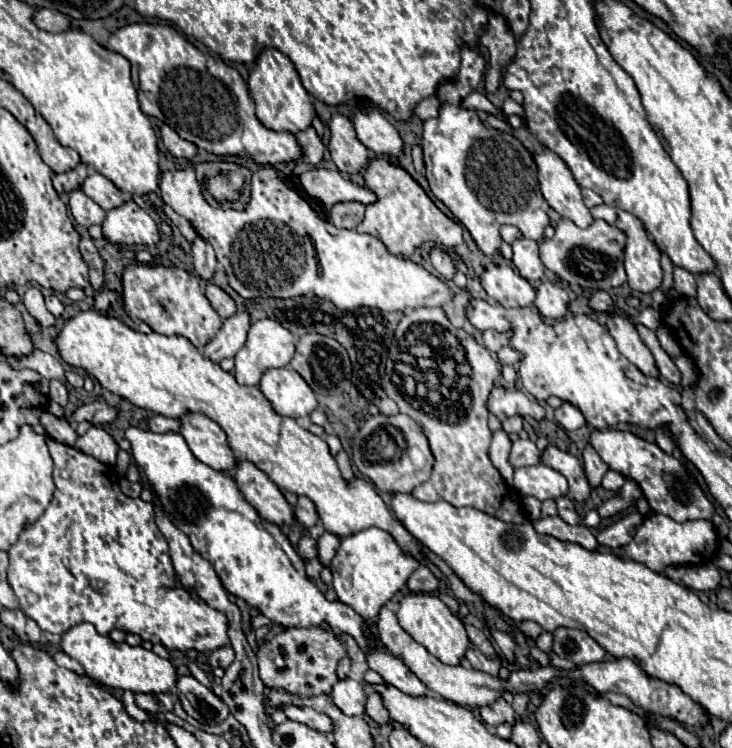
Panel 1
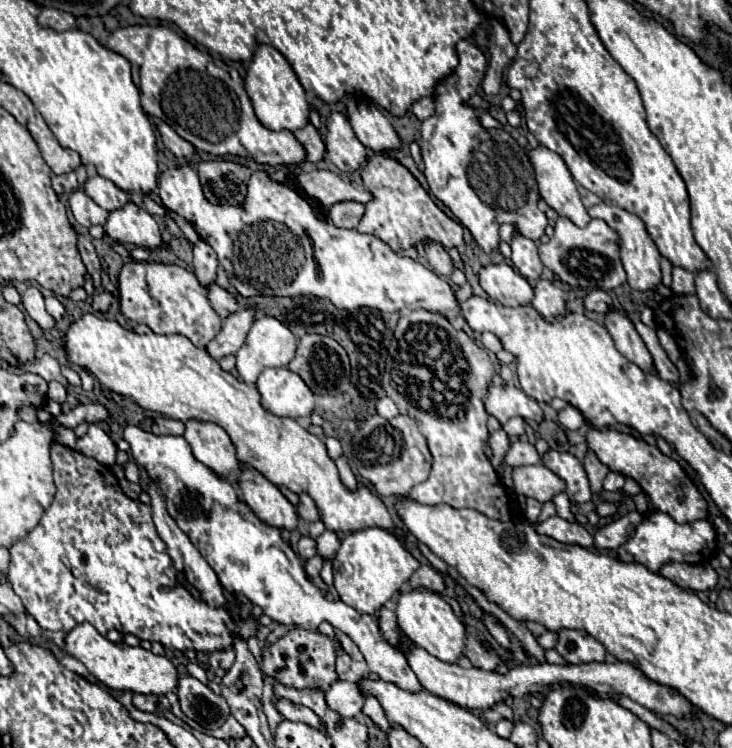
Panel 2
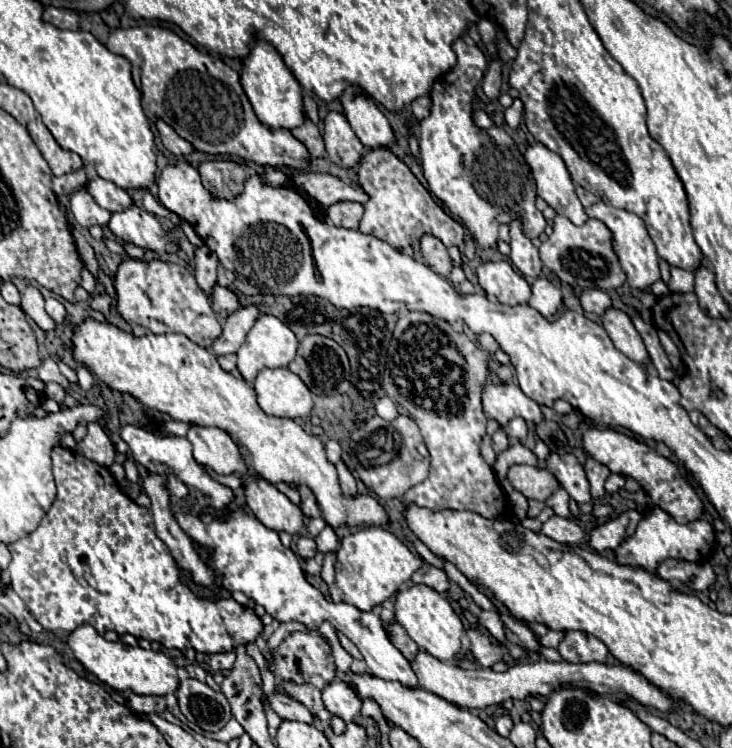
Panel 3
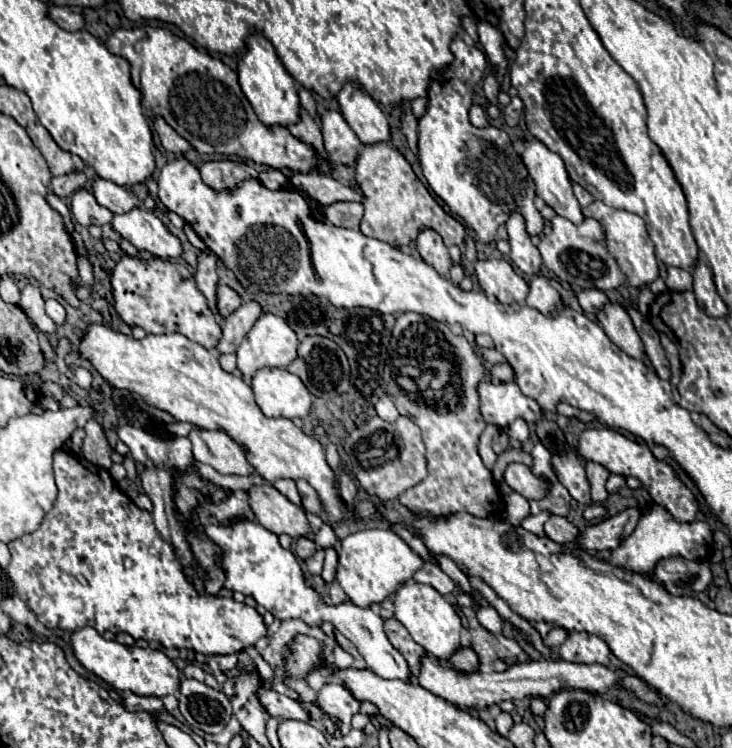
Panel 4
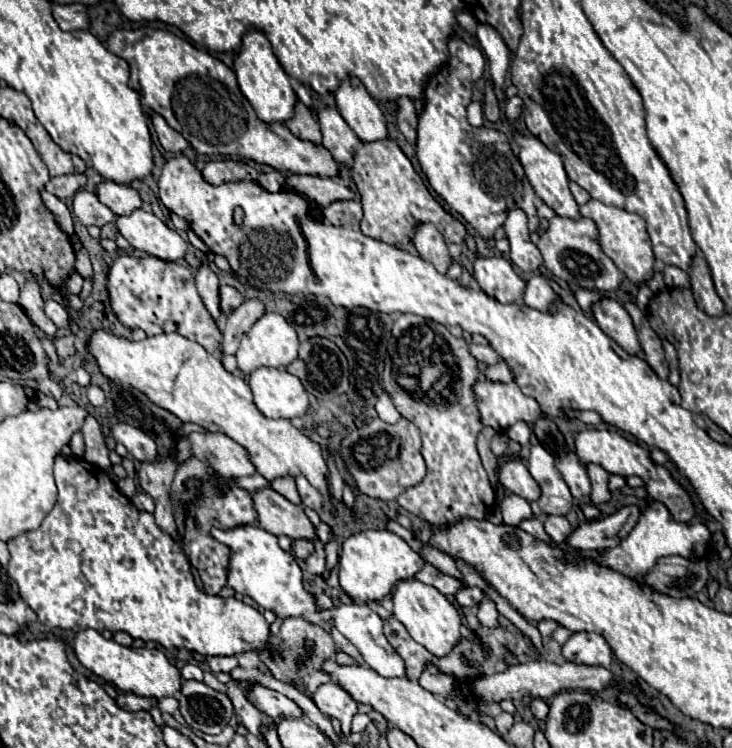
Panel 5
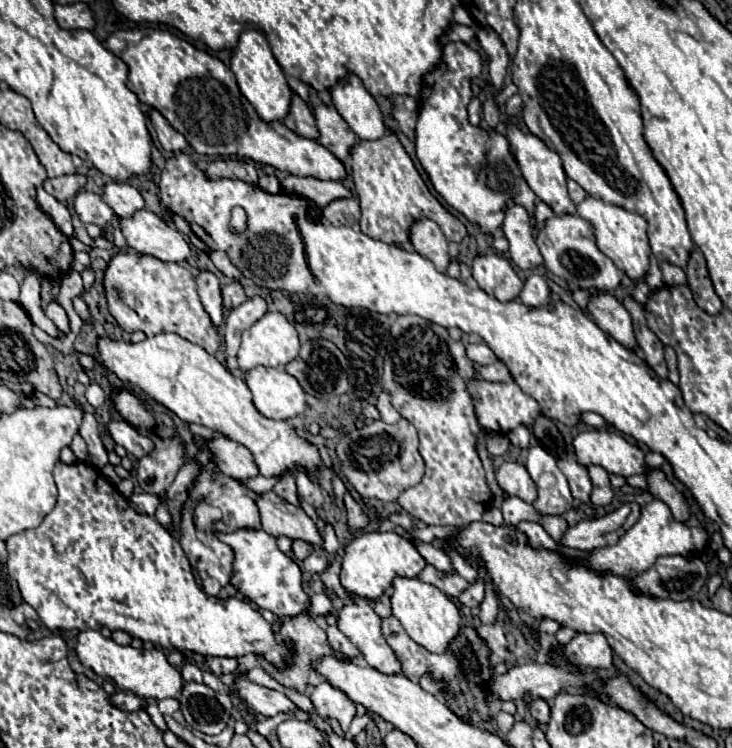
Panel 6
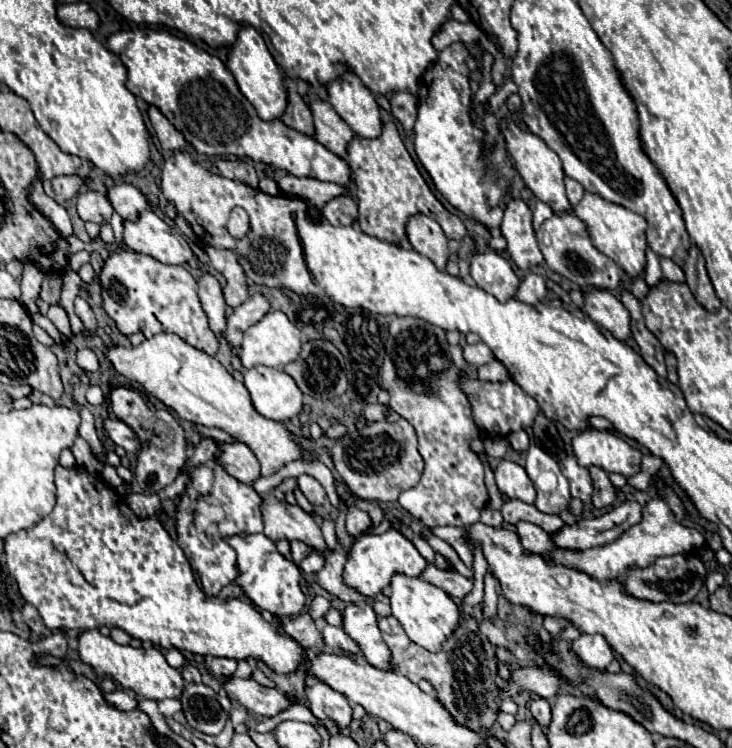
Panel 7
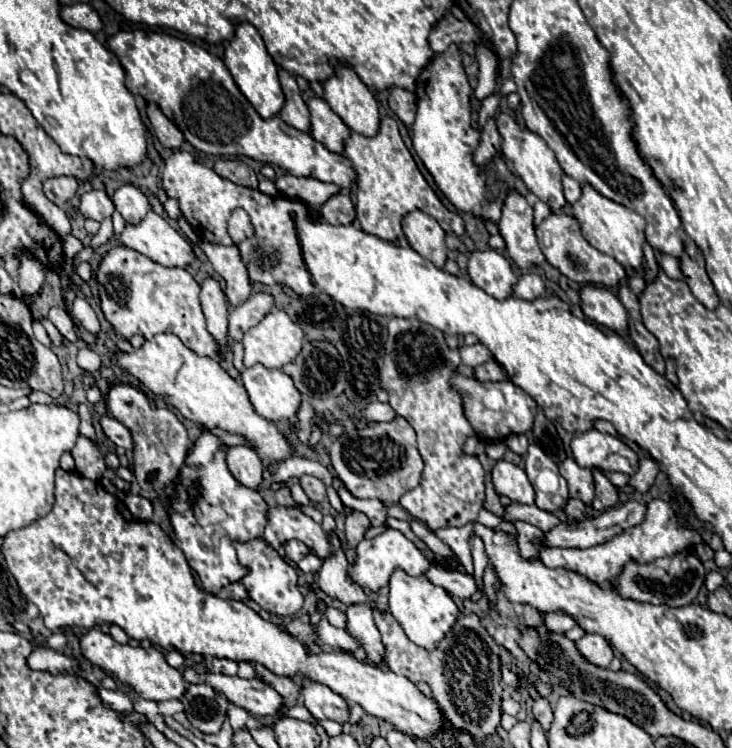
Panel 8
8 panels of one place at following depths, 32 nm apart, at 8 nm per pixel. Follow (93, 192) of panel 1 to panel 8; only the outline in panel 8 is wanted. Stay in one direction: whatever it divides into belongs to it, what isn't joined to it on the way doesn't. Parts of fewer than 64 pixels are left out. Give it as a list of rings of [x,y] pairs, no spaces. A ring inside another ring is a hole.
[[[126,184],[120,190],[116,190],[112,200],[116,210],[120,210],[122,218],[126,220],[126,224],[138,224],[146,216],[146,212],[152,208],[148,196],[132,184]]]

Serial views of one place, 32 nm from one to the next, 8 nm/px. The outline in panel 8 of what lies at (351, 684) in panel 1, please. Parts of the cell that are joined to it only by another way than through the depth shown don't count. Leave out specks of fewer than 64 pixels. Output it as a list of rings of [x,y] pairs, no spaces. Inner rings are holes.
[[[324,684],[304,686],[300,700],[316,720],[336,720],[340,724],[348,720],[346,700]]]

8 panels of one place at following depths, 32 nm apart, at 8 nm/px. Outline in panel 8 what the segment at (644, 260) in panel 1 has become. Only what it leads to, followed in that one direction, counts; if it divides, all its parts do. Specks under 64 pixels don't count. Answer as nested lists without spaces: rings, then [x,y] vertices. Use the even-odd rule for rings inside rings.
[[[582,184],[582,194],[578,202],[572,204],[572,216],[578,220],[580,230],[588,244],[598,248],[600,252],[616,258],[628,272],[638,272],[642,268],[642,244],[644,244],[644,228],[646,222],[640,214],[632,212],[630,208],[624,208],[622,204],[616,204],[596,192],[590,184]]]

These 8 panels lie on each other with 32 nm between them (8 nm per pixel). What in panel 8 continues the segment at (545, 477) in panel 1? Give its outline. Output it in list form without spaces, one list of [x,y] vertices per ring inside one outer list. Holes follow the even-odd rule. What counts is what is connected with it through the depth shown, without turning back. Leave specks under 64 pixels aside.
[[[498,460],[492,466],[492,484],[498,496],[508,496],[518,504],[534,504],[534,490],[526,472],[510,462]]]

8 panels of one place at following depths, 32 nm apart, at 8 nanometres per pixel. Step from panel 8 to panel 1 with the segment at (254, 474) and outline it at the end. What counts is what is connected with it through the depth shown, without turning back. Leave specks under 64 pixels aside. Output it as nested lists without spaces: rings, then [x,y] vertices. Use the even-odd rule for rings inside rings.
[[[186,414],[184,418],[180,418],[180,422],[182,436],[200,462],[216,468],[218,472],[236,470],[238,460],[232,456],[232,448],[228,448],[228,438],[216,422],[208,420],[202,414]]]

